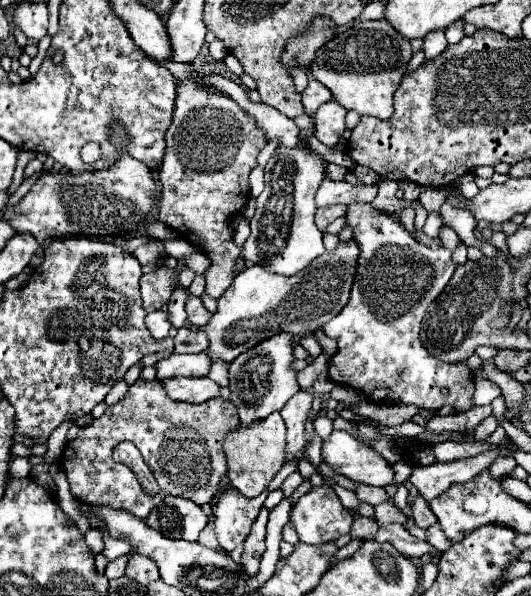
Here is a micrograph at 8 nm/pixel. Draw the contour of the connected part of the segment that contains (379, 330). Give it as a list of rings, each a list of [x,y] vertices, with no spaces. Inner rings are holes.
[[[372,203],[348,205],[346,221],[352,227],[360,255],[350,301],[346,303],[342,313],[338,313],[324,327],[324,333],[338,343],[338,351],[330,359],[328,375],[336,383],[350,385],[362,391],[372,401],[390,401],[398,405],[404,403],[426,409],[452,407],[454,413],[470,411],[474,407],[472,395],[476,385],[468,363],[442,363],[440,359],[432,357],[420,343],[420,321],[424,319],[428,305],[444,291],[456,269],[456,265],[452,263],[452,253],[446,247],[428,247],[418,243],[394,215],[378,211]],[[442,387],[450,389],[450,395],[442,395]]]

